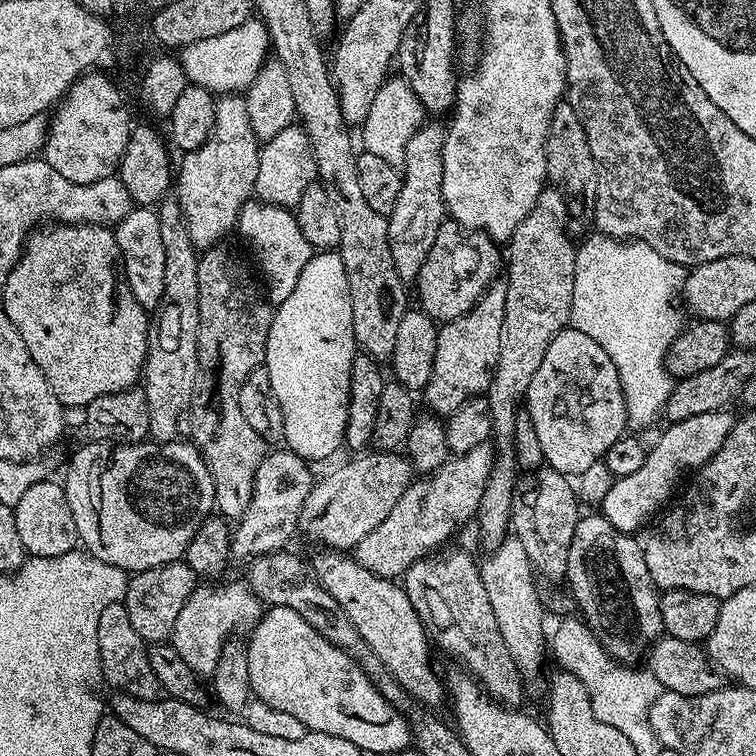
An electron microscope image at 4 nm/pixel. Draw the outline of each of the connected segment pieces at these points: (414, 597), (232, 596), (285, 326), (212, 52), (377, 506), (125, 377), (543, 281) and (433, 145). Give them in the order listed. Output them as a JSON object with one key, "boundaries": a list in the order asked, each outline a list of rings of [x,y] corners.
{"boundaries":[[[[441,551],[437,560],[425,558],[412,564],[402,577],[402,586],[420,615],[425,625],[431,626],[430,640],[437,649],[457,656],[459,663],[480,682],[480,687],[501,706],[520,706],[524,700],[526,681],[520,675],[514,658],[510,658],[510,650],[506,650],[506,642],[502,639],[502,630],[498,626],[498,618],[494,618],[494,610],[490,606],[490,594],[486,594],[486,586],[480,577],[480,564],[472,561],[468,552]]],[[[225,582],[201,583],[190,594],[190,598],[186,598],[186,606],[182,606],[182,611],[178,613],[178,619],[174,621],[174,630],[170,637],[170,643],[174,646],[174,650],[178,650],[178,658],[182,658],[182,662],[186,662],[186,666],[190,666],[190,670],[194,670],[196,675],[201,678],[211,677],[214,666],[218,666],[218,658],[222,654],[222,646],[233,635],[232,632],[239,624],[249,621],[255,622],[262,615],[262,603],[260,599],[253,595],[251,589],[247,586],[239,588],[236,584],[224,584]]],[[[320,250],[312,255],[306,268],[298,274],[298,282],[286,302],[275,305],[272,325],[264,351],[263,367],[270,374],[274,398],[282,406],[284,435],[287,451],[298,454],[303,460],[315,462],[335,454],[344,444],[344,431],[348,421],[350,398],[350,366],[358,354],[354,334],[354,314],[350,306],[350,286],[346,282],[346,266],[342,266],[339,251]]],[[[250,18],[234,30],[226,30],[214,38],[183,45],[178,59],[188,76],[188,84],[197,84],[213,94],[240,94],[254,82],[258,70],[269,59],[270,41],[263,20]]],[[[368,450],[357,460],[348,460],[341,468],[333,470],[329,476],[324,476],[315,481],[312,489],[308,491],[306,502],[300,511],[302,521],[302,532],[305,532],[312,540],[317,540],[320,546],[328,550],[352,550],[370,530],[381,525],[386,514],[390,513],[398,498],[402,497],[409,484],[414,480],[412,465],[399,451],[381,452],[379,450]]],[[[59,222],[37,227],[24,244],[24,250],[21,252],[14,270],[10,270],[10,274],[6,278],[6,286],[2,289],[2,296],[4,296],[2,310],[10,318],[14,330],[18,330],[18,334],[22,334],[22,342],[26,342],[26,350],[30,350],[30,358],[34,358],[34,362],[38,366],[38,370],[42,370],[46,382],[50,382],[50,390],[54,390],[58,402],[65,408],[82,407],[94,402],[94,398],[102,398],[106,394],[115,392],[125,392],[141,379],[144,361],[148,358],[150,316],[134,298],[134,294],[130,294],[130,286],[124,277],[124,265],[120,262],[116,233],[111,227],[103,224],[62,224]]],[[[556,186],[545,187],[544,192],[534,202],[534,210],[522,218],[518,230],[506,242],[506,310],[502,318],[502,342],[498,342],[498,362],[487,390],[490,402],[490,418],[492,419],[492,435],[495,456],[493,468],[486,478],[485,489],[482,490],[480,505],[474,517],[474,524],[480,527],[480,540],[485,549],[496,548],[509,535],[512,523],[512,499],[518,479],[516,450],[514,446],[514,424],[516,413],[522,408],[522,398],[527,397],[528,387],[538,371],[538,366],[546,358],[546,350],[550,350],[550,342],[563,328],[569,327],[570,302],[574,298],[574,262],[577,245],[568,237],[570,221],[568,218],[568,202],[563,191]]],[[[425,122],[421,124],[420,128],[410,138],[410,142],[406,144],[406,154],[404,155],[404,163],[402,165],[402,179],[404,185],[398,194],[398,202],[394,202],[394,210],[387,216],[388,218],[388,241],[390,242],[390,254],[394,256],[394,270],[398,272],[398,278],[405,282],[415,281],[417,274],[422,270],[422,262],[426,262],[426,254],[430,254],[430,246],[434,246],[434,238],[438,238],[438,230],[440,225],[446,219],[446,209],[444,206],[444,199],[442,198],[442,150],[444,149],[444,133],[443,127],[439,128],[436,124]]]]}

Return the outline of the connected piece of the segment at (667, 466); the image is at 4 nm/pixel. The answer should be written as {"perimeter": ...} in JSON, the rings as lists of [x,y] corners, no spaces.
{"perimeter":[[[721,410],[694,414],[694,418],[669,423],[668,429],[657,438],[656,445],[648,448],[642,467],[634,474],[626,474],[611,481],[612,485],[604,492],[603,511],[612,518],[624,515],[628,519],[629,529],[640,528],[644,523],[647,525],[673,499],[671,496],[676,483],[687,472],[695,473],[707,460],[714,458],[714,454],[718,454],[734,423],[734,416],[730,413]]]}

